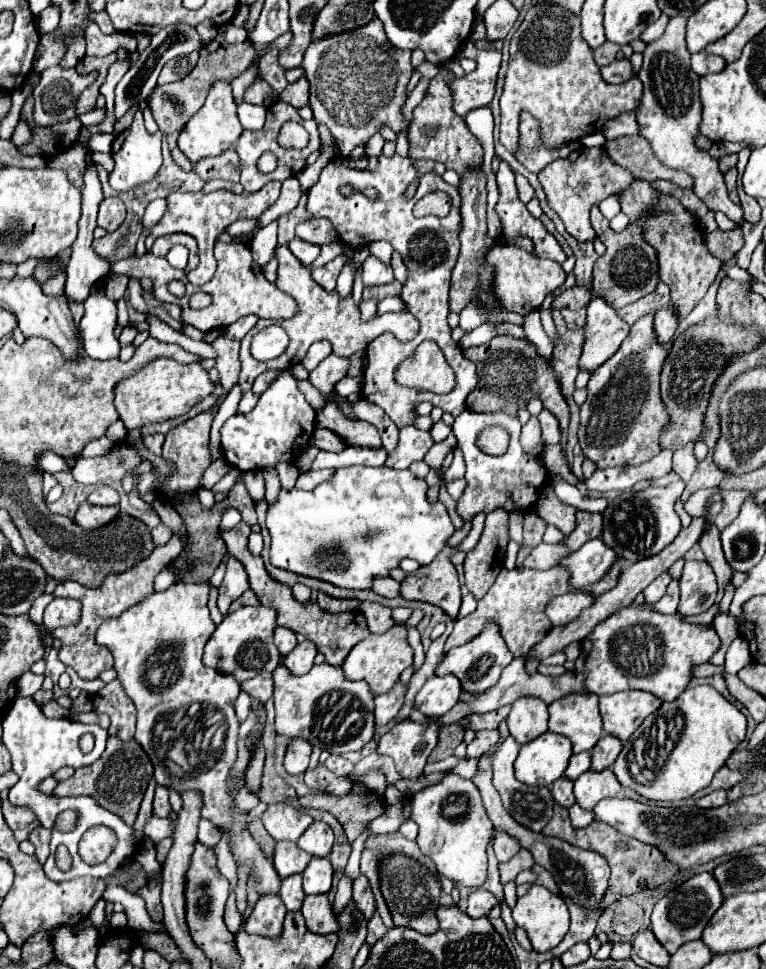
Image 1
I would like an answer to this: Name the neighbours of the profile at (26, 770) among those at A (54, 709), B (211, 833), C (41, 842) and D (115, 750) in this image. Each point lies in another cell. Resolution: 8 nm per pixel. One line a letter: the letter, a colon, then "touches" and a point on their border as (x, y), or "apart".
A: touches (52, 718)
B: apart
C: touches (49, 846)
D: touches (98, 804)

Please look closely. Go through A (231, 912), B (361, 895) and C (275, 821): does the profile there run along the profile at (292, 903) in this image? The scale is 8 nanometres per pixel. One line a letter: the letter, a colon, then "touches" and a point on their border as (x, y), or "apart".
A: apart
B: apart
C: apart

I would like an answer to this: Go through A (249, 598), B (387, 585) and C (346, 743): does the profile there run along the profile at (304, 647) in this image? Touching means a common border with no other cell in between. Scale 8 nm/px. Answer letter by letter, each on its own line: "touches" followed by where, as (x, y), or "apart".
A: apart
B: apart
C: touches (297, 674)

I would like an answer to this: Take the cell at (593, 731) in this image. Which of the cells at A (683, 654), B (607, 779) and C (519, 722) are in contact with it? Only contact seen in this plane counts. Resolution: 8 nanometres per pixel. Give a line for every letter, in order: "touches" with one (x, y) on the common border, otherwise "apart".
A: touches (593, 692)
B: apart
C: touches (547, 717)

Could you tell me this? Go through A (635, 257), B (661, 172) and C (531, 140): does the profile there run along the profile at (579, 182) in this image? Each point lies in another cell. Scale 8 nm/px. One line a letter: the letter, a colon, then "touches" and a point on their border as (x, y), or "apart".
A: touches (590, 220)
B: touches (618, 164)
C: touches (559, 158)

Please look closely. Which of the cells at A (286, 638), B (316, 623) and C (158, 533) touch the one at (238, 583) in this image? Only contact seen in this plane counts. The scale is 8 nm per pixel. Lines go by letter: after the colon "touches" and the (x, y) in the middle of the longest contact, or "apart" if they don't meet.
A: apart
B: touches (243, 567)
C: apart

